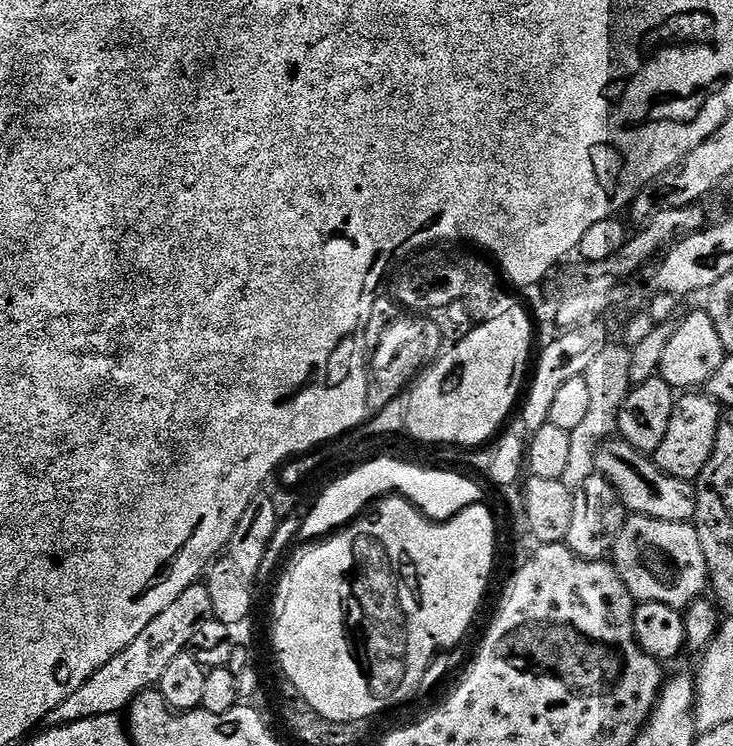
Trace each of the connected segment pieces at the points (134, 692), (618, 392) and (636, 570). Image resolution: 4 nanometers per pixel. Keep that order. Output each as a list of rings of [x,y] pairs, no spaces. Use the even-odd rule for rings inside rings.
[[[197,582],[182,590],[182,594],[178,594],[178,598],[174,598],[174,602],[170,602],[170,606],[166,606],[166,610],[162,610],[162,614],[158,614],[158,618],[154,618],[154,622],[150,622],[150,626],[146,626],[146,630],[142,630],[142,634],[138,634],[138,638],[134,638],[130,646],[126,646],[126,650],[114,654],[114,658],[110,658],[110,662],[102,666],[102,670],[82,682],[82,686],[78,686],[78,690],[74,690],[70,698],[63,700],[48,714],[47,727],[60,728],[63,724],[123,713],[141,692],[159,685],[170,662],[174,662],[178,654],[185,652],[196,628],[211,616],[212,603],[207,583]]]
[[[608,344],[587,367],[584,376],[590,393],[589,413],[586,414],[585,421],[570,432],[569,462],[566,462],[562,478],[563,485],[567,489],[575,491],[582,482],[586,482],[586,478],[595,475],[596,451],[604,440],[617,431],[620,408],[632,388],[629,378],[631,360],[632,353],[629,347],[622,344],[618,346]]]
[[[629,515],[610,556],[616,572],[636,602],[668,604],[674,609],[684,610],[701,599],[710,584],[708,563],[702,554],[698,534],[688,522],[675,524],[655,520],[652,516]]]

